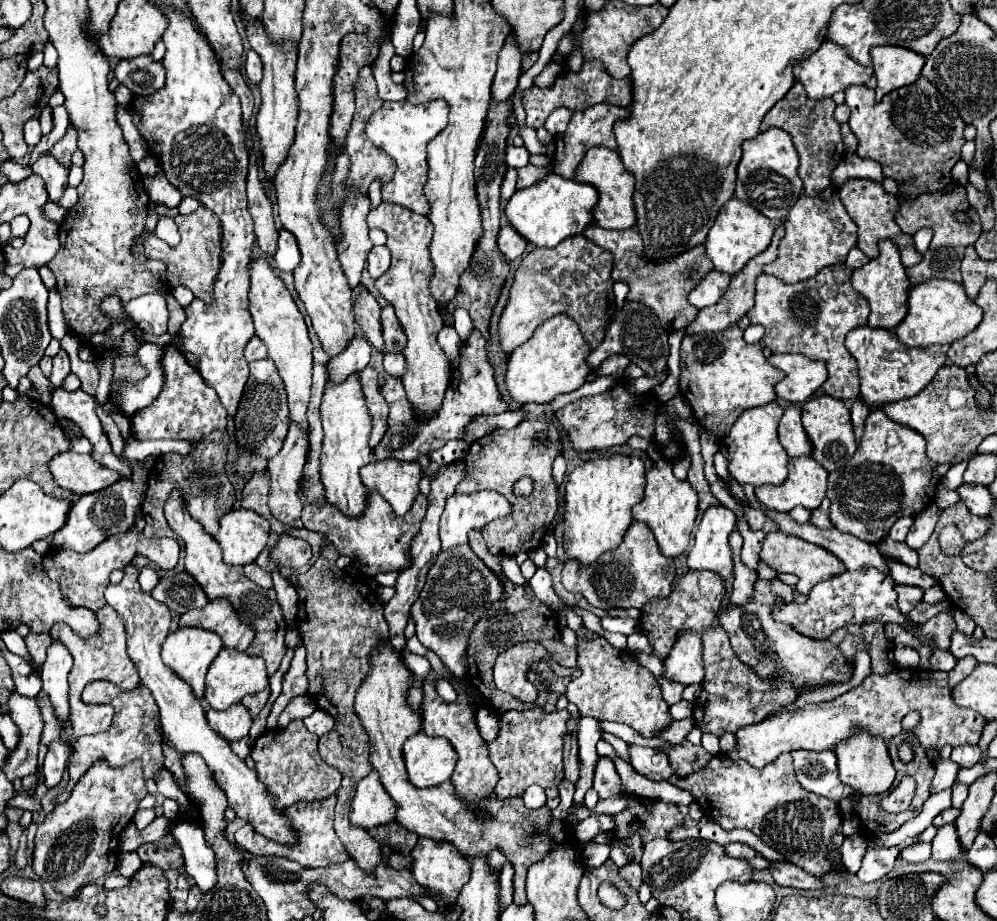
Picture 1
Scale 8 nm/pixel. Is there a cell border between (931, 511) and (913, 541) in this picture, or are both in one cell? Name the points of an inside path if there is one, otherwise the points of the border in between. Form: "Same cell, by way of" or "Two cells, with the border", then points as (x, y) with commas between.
Same cell, by way of (921, 525)

